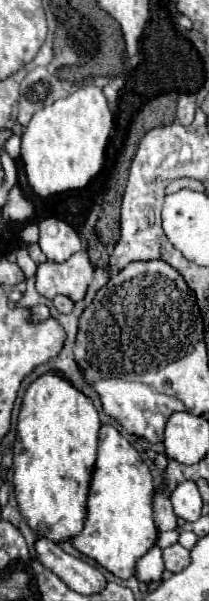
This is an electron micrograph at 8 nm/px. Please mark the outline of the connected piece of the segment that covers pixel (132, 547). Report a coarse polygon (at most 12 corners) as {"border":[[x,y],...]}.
{"border":[[102,426],[74,548],[120,580],[158,540],[154,482]]}

